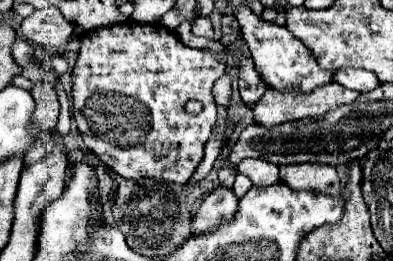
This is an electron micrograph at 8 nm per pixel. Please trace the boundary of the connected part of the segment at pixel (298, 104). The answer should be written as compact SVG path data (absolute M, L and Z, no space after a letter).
M336 82L326 84L316 88L316 92L310 94L300 94L300 92L276 92L276 90L266 90L266 94L254 104L254 120L256 124L262 126L276 126L282 122L292 122L292 120L300 120L300 118L312 118L312 116L324 116L324 112L344 106L344 104L352 104L356 98L360 96L360 92L356 90L348 90Z

